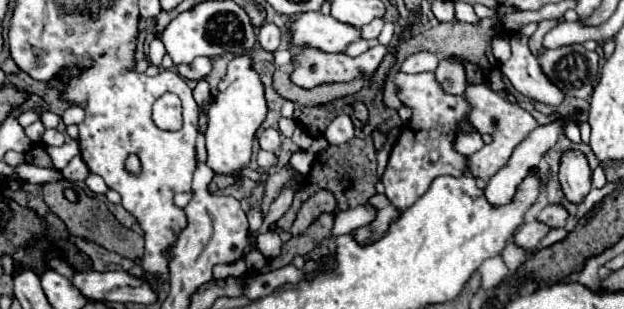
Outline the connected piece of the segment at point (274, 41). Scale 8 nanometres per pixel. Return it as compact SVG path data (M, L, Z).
M264 23L260 27L260 33L258 33L258 41L260 41L260 47L264 51L276 51L278 45L280 45L280 29L274 25L274 23Z

